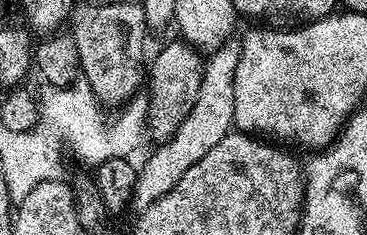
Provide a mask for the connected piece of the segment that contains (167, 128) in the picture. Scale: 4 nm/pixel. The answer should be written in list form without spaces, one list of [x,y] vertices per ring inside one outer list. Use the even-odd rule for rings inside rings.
[[[175,41],[166,43],[157,52],[156,59],[153,62],[151,59],[150,69],[146,74],[146,97],[148,100],[148,125],[146,130],[150,138],[153,138],[153,143],[156,144],[168,141],[169,138],[174,136],[174,132],[178,132],[178,128],[182,124],[182,120],[186,120],[190,108],[194,108],[194,100],[198,100],[198,88],[202,84],[202,76],[204,75],[205,59],[200,51],[186,41]]]

